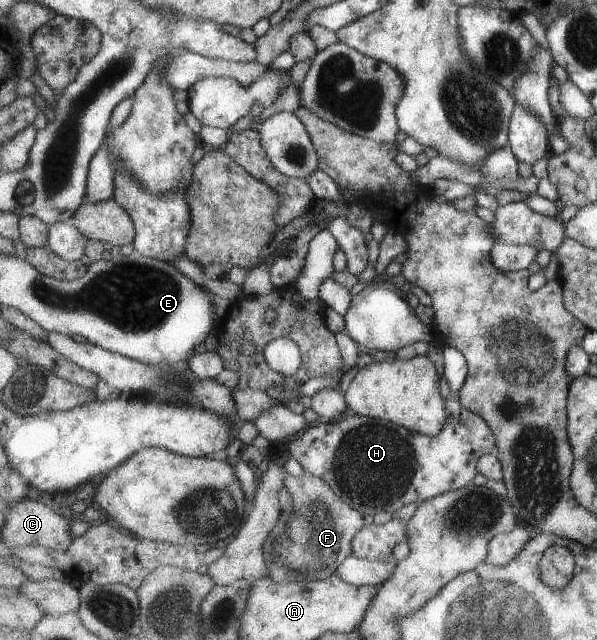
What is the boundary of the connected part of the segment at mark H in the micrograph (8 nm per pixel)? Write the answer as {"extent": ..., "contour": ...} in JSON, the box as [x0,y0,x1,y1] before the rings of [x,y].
{"extent":[288,394,497,516],"contour":[[[452,394],[447,399],[447,422],[442,433],[436,437],[411,432],[391,421],[370,419],[349,412],[341,420],[323,421],[307,429],[303,435],[288,444],[291,457],[298,461],[303,471],[324,479],[344,503],[364,516],[374,516],[381,511],[389,511],[393,515],[408,503],[423,503],[437,495],[465,488],[479,473],[479,459],[492,453],[496,447],[497,439],[490,425],[480,415],[464,407],[457,394]]]}

